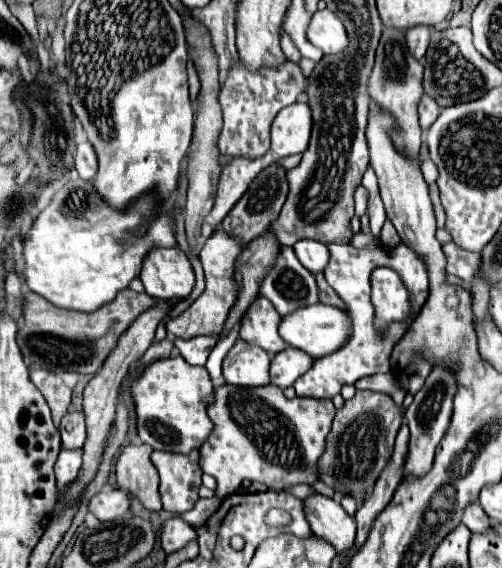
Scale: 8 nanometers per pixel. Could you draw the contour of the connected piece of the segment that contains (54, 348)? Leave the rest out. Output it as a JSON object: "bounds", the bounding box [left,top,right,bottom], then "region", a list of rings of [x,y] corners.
{"bounds":[17,288,157,374],"region":[[[125,288],[115,296],[115,302],[107,302],[95,312],[77,312],[55,308],[45,298],[27,292],[23,300],[23,328],[17,332],[17,344],[23,358],[27,358],[31,364],[39,364],[41,368],[53,372],[95,374],[99,364],[103,364],[111,348],[117,344],[117,338],[141,312],[155,304],[157,300],[149,294],[137,294],[131,288]]]}

